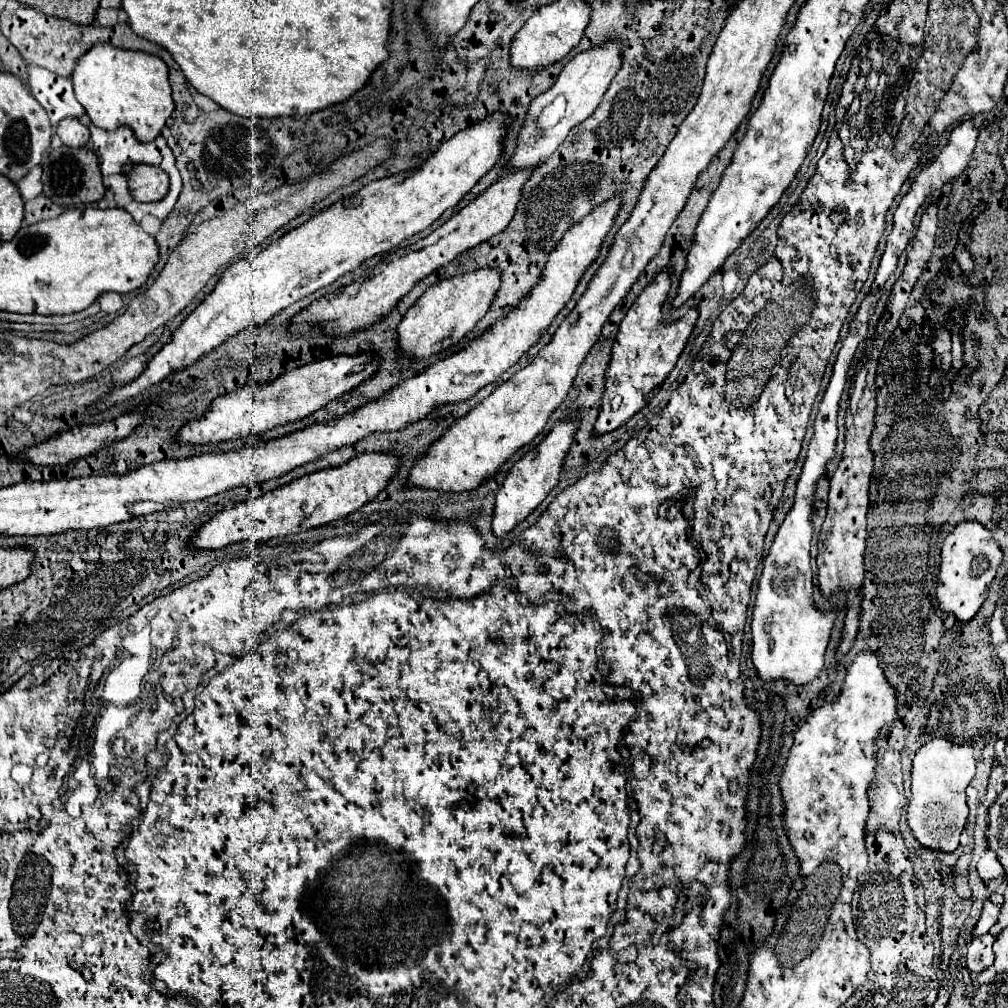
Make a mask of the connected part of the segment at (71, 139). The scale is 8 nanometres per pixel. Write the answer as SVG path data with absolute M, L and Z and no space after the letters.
M66 117L56 125L56 135L62 139L64 145L70 147L82 147L90 139L90 131L86 125L82 125L76 117Z

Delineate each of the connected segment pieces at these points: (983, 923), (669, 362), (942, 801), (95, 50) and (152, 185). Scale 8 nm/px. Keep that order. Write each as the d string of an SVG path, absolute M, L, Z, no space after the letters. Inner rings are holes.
M986 901L984 903L984 911L974 927L974 935L984 935L990 931L992 925L998 923L998 917L1000 917L1000 905L994 905L992 901Z
M660 271L652 283L638 295L638 299L628 309L620 323L620 331L612 345L612 361L606 369L606 391L602 397L602 409L596 421L596 435L614 431L626 423L634 413L638 413L652 397L654 391L664 383L668 373L674 369L694 325L698 319L698 307L690 307L688 313L674 321L662 321L662 305L668 299L670 271Z
M932 739L924 743L912 761L912 799L908 805L908 825L914 837L930 849L954 851L968 817L966 787L976 773L974 749L970 745L956 745L946 739Z
M96 43L78 59L72 73L72 83L76 99L96 127L112 129L118 125L128 125L142 141L158 137L166 125L166 119L174 111L168 67L158 55L146 51Z
M146 163L134 165L126 173L126 179L128 179L130 195L136 201L144 201L144 203L158 201L168 191L168 175L154 165L146 165Z

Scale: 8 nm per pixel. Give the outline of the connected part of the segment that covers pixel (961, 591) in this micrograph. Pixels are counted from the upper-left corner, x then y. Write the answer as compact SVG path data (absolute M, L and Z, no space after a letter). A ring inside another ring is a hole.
M964 521L954 527L954 531L942 543L942 563L938 575L936 597L946 613L956 615L958 621L970 621L980 605L988 597L990 583L1002 563L1002 549L992 537L992 533L978 521Z

